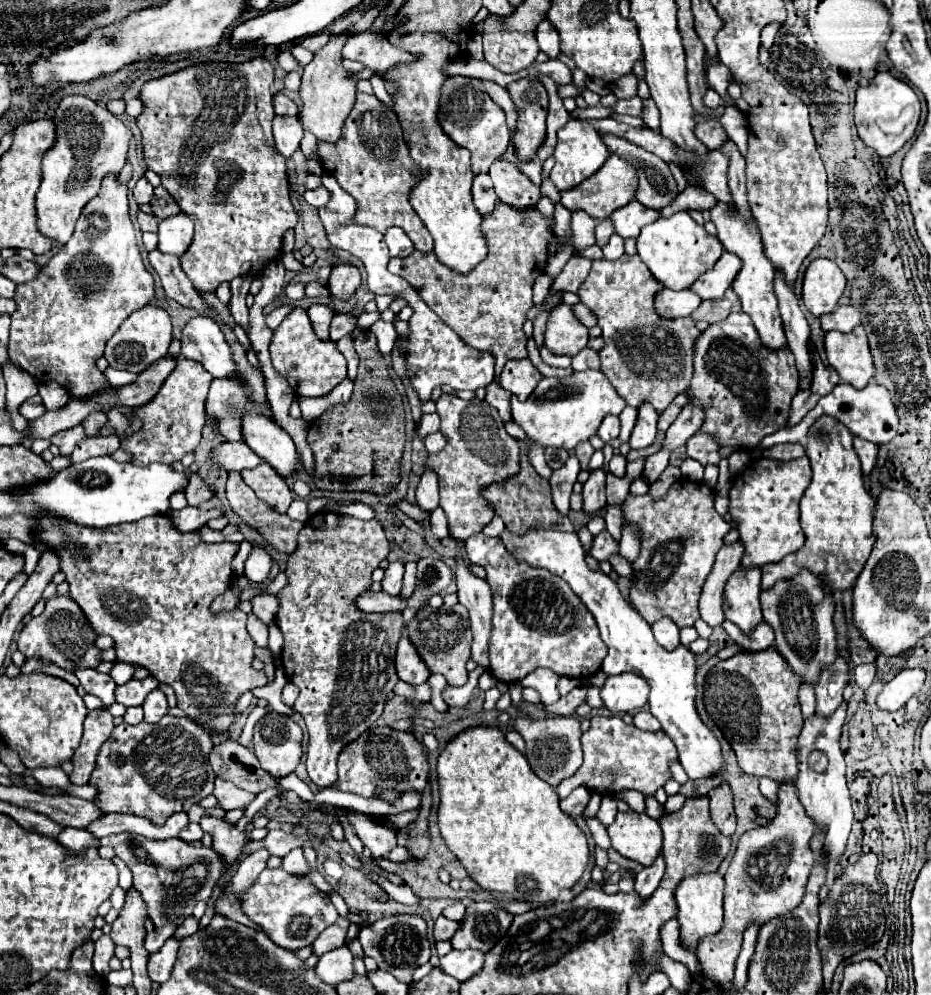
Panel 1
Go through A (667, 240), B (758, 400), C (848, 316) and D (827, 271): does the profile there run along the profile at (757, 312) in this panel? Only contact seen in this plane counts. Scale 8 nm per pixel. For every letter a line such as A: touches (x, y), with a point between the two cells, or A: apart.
A: touches (720, 242)
B: touches (758, 333)
C: apart
D: apart

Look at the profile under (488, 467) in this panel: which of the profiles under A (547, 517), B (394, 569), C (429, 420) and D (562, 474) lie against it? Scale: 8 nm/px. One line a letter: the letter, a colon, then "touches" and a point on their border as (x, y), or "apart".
A: touches (501, 480)
B: apart
C: touches (440, 420)
D: apart

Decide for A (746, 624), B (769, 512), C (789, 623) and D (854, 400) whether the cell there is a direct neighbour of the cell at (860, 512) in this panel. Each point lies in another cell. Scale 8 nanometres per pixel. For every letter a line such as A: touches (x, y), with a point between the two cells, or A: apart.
A: touches (760, 579)
B: touches (799, 517)
C: touches (796, 576)
D: touches (830, 416)

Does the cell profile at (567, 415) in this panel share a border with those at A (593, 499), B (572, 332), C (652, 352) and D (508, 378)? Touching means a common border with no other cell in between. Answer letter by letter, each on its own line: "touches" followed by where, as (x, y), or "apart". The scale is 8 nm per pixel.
A: apart
B: apart
C: touches (613, 386)
D: touches (529, 394)

